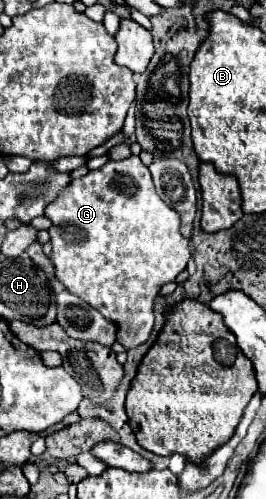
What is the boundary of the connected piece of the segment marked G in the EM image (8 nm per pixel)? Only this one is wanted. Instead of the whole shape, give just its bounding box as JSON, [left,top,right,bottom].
[45,156,191,350]

